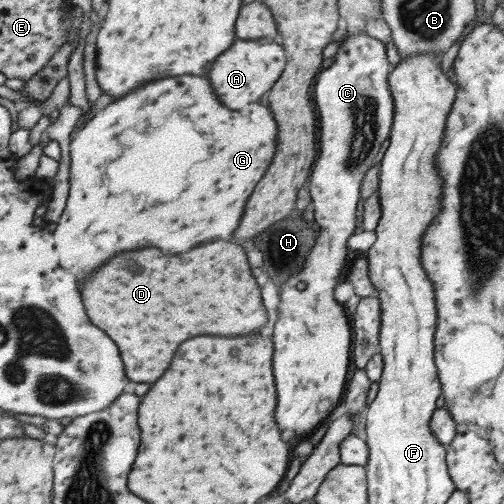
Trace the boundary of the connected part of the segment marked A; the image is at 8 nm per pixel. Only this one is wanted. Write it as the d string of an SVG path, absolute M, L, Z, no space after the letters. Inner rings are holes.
M262 38L262 40L244 40L238 39L234 46L228 49L228 52L220 54L216 58L216 64L212 64L212 70L208 72L208 78L212 82L214 92L218 94L220 102L228 104L230 108L236 108L240 102L242 106L258 100L270 90L274 83L280 78L285 69L285 52L280 44Z

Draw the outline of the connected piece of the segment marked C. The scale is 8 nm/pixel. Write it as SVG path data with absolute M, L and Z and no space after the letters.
M364 30L343 39L334 62L329 68L322 68L317 74L312 95L316 101L319 114L318 156L313 165L314 173L310 181L310 194L314 203L315 222L320 226L317 241L308 253L303 269L281 286L280 312L274 326L274 378L276 378L276 424L282 432L292 432L294 437L312 436L325 418L342 401L342 392L350 366L350 346L352 334L345 306L334 299L334 289L338 284L342 268L346 266L348 254L347 240L357 232L356 210L361 198L361 184L366 171L378 156L382 144L391 133L394 114L394 98L389 89L388 75L390 62L386 57L386 45L377 38L372 38Z

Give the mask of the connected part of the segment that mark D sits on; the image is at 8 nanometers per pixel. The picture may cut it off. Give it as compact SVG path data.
M210 242L186 254L166 256L156 248L110 258L81 286L86 312L120 348L132 385L156 382L170 366L178 346L200 334L244 336L266 324L260 288L250 274L242 246Z

